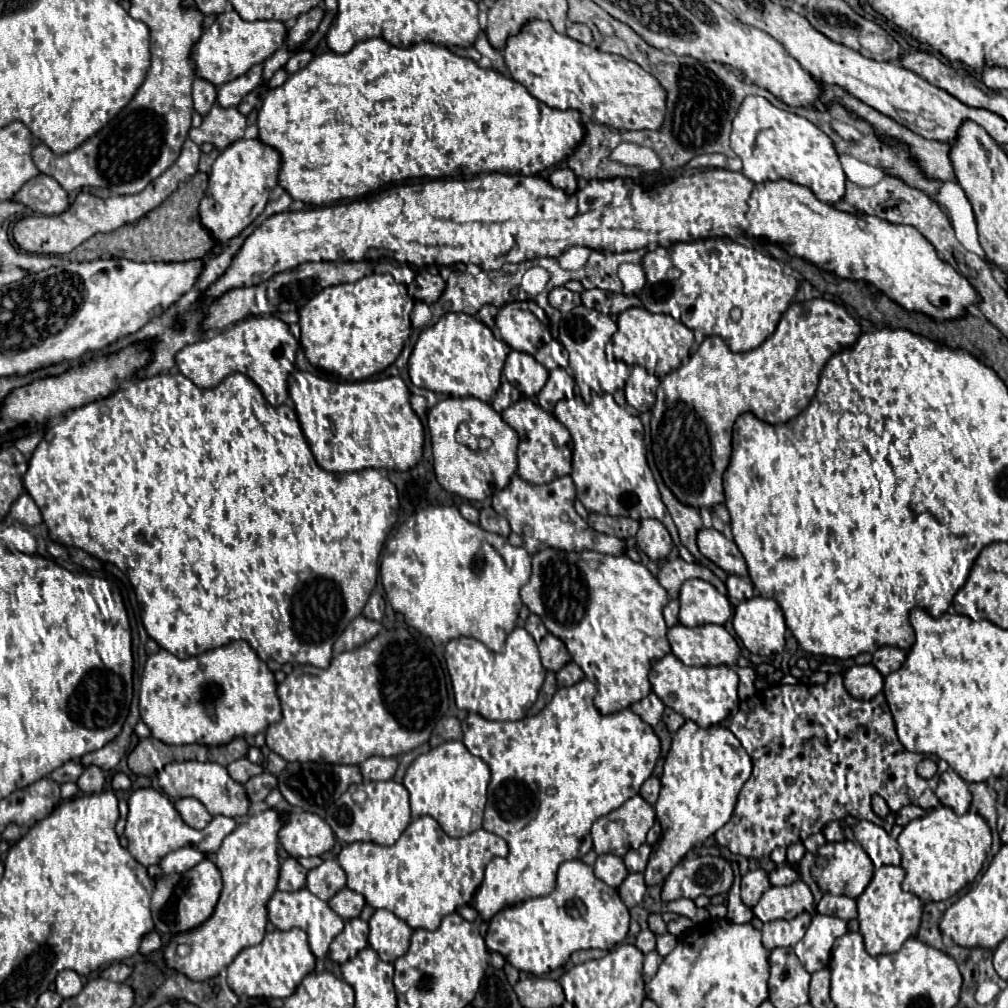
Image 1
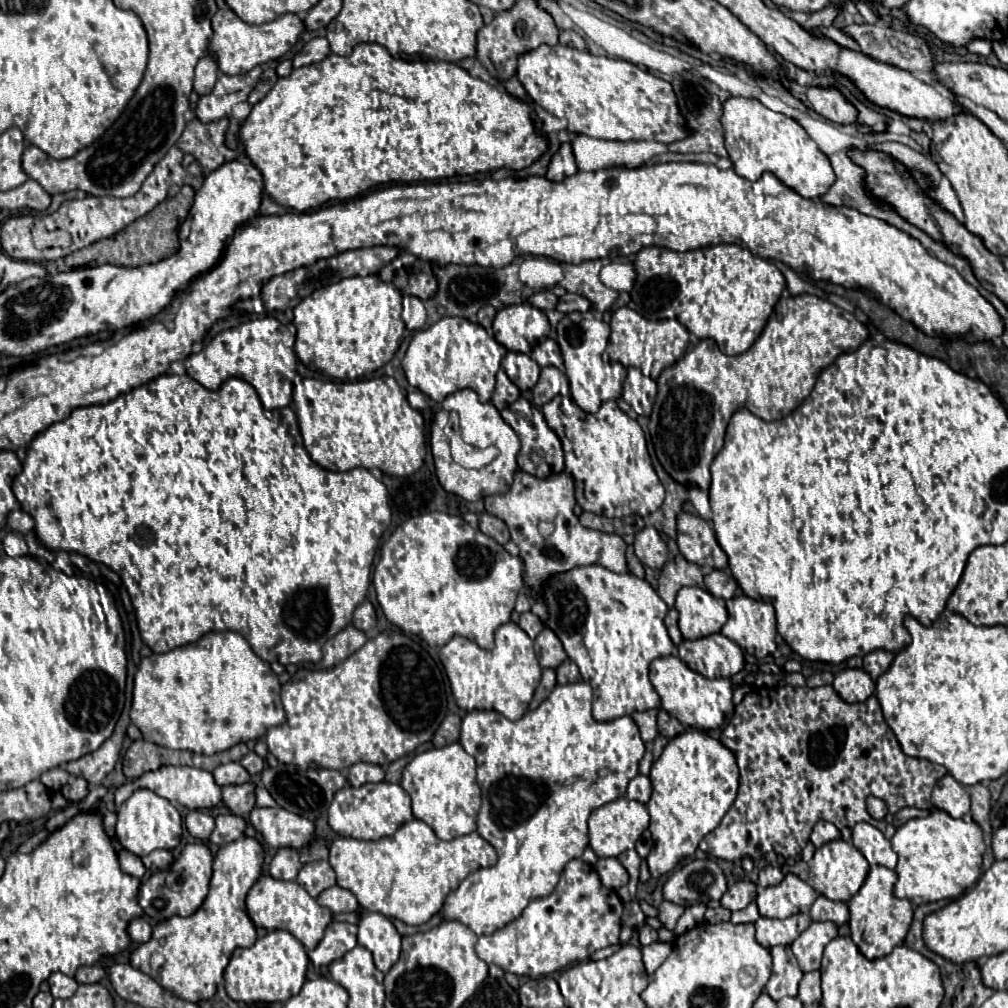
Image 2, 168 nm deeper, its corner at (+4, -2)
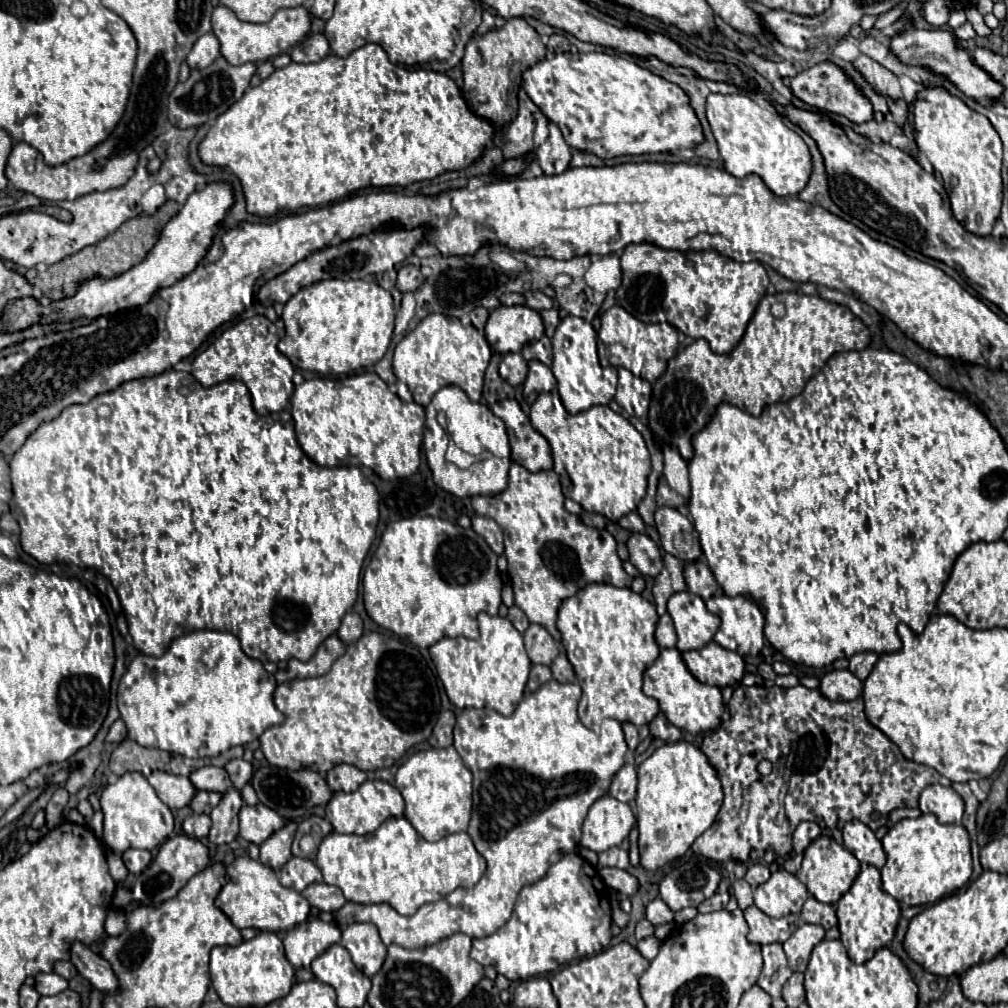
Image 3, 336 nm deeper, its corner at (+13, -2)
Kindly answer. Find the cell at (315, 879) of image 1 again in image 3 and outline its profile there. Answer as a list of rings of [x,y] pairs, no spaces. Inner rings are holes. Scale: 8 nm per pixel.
[[[293,857],[279,869],[279,881],[283,887],[303,891],[311,883],[321,883],[323,877],[313,861],[303,857]]]

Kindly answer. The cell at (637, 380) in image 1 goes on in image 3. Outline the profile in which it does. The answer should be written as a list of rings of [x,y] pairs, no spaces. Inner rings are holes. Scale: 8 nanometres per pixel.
[[[625,368],[618,369],[618,385],[614,399],[629,415],[639,418],[645,416],[651,394],[652,388],[648,381],[634,376]]]

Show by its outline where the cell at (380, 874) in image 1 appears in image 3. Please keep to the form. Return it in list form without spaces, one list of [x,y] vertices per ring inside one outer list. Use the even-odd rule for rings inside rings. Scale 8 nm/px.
[[[391,817],[375,833],[329,833],[319,845],[315,865],[321,869],[323,881],[339,887],[347,901],[389,903],[397,913],[413,915],[421,905],[439,901],[457,887],[473,887],[485,873],[487,863],[467,833],[453,833],[429,843],[405,817]]]

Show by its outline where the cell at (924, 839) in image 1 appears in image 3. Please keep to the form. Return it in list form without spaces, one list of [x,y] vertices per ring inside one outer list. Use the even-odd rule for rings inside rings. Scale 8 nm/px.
[[[931,813],[917,819],[901,819],[883,837],[883,849],[887,853],[887,863],[881,869],[883,889],[901,903],[935,903],[969,883],[971,851],[969,834],[963,825],[943,825]]]

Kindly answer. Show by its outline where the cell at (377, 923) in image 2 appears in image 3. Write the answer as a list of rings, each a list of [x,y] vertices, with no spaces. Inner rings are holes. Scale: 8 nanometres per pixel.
[[[353,923],[345,927],[341,945],[351,953],[357,969],[367,977],[373,977],[381,969],[387,955],[387,947],[383,945],[373,923]]]

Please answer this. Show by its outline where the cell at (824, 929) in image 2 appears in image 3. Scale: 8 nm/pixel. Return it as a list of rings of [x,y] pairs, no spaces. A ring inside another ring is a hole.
[[[801,925],[797,931],[783,943],[787,961],[791,971],[805,971],[809,963],[809,955],[813,947],[825,937],[825,929],[821,925]]]

